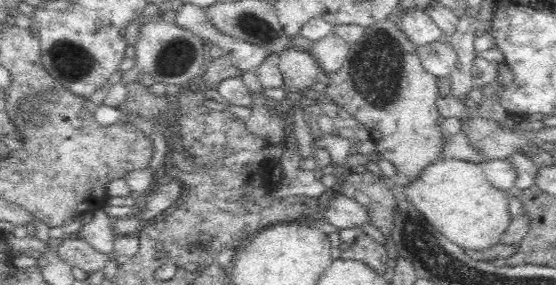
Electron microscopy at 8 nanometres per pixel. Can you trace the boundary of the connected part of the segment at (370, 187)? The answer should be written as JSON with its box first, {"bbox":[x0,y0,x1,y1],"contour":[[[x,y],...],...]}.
{"bbox":[336,173,396,236],"contour":[[[350,173],[336,187],[339,195],[356,200],[368,210],[368,218],[384,236],[393,230],[392,215],[396,211],[396,196],[392,194],[391,182],[370,173]]]}

